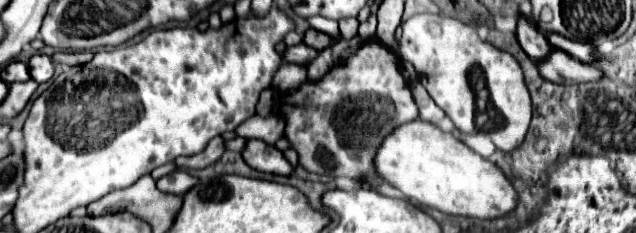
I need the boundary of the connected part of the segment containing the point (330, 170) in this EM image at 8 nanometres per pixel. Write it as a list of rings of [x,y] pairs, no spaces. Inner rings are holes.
[[[366,42],[348,62],[334,66],[322,80],[306,82],[294,92],[282,98],[280,114],[286,118],[286,138],[300,156],[300,164],[314,174],[326,176],[348,176],[360,178],[366,172],[374,172],[372,156],[380,146],[382,138],[390,134],[396,126],[416,120],[418,108],[412,98],[408,82],[400,74],[400,64],[396,54],[380,42]]]

